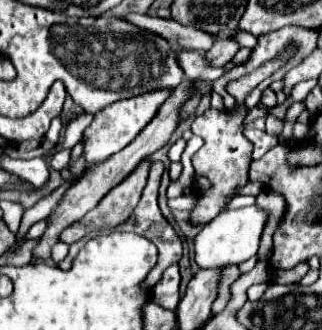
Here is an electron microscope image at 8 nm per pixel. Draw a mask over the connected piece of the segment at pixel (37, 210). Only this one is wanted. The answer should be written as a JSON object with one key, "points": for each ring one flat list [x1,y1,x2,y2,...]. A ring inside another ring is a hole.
{"points":[[65,179,65,182,49,194,49,196,42,198,33,207,25,210,23,220,21,220,21,228,19,228,19,236,17,236,17,238,21,238,21,236,29,230,29,226,33,225,33,222,47,218,57,207,59,200,61,200,68,187,72,186,73,183,73,180]]}

